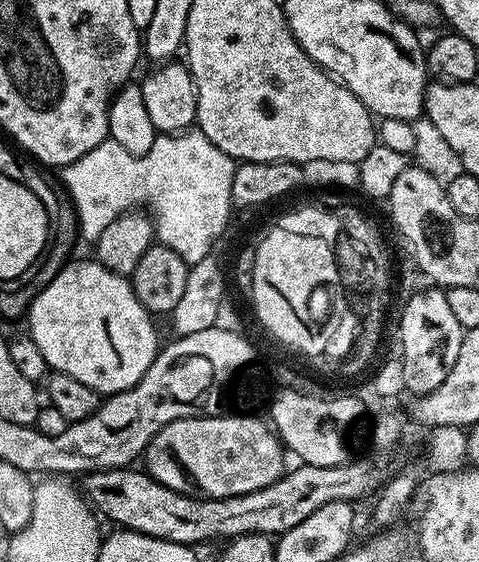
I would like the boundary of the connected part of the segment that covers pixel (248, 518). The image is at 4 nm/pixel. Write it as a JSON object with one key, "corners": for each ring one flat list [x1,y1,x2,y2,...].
{"corners":[[356,458,337,466,311,466,300,463,296,467,292,472,290,469,277,482,273,482,261,490,229,498,204,498,198,494,185,496,177,490,169,490,169,486,161,486,161,482,148,476,146,471,139,469,138,472,138,467,135,466,88,472,82,477,81,491,96,513,103,518,108,516,115,523,112,525,132,528,135,532,169,542,199,546,202,540,215,540,218,536,234,538,250,532,259,532,263,536,274,537,276,534,293,530,293,526,305,522,305,518,309,518,309,514,313,514,313,510,321,510,321,506,327,505,328,502,337,502,338,500,359,502,366,492,374,493,380,489,385,480,385,476,382,476,379,471,371,469,369,461,356,460]]}

